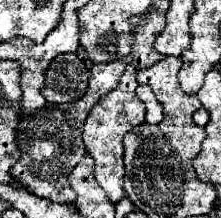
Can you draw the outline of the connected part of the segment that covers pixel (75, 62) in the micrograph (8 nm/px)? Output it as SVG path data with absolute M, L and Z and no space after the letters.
M76 53L56 55L46 71L46 85L42 95L48 103L78 101L88 89L90 69Z

